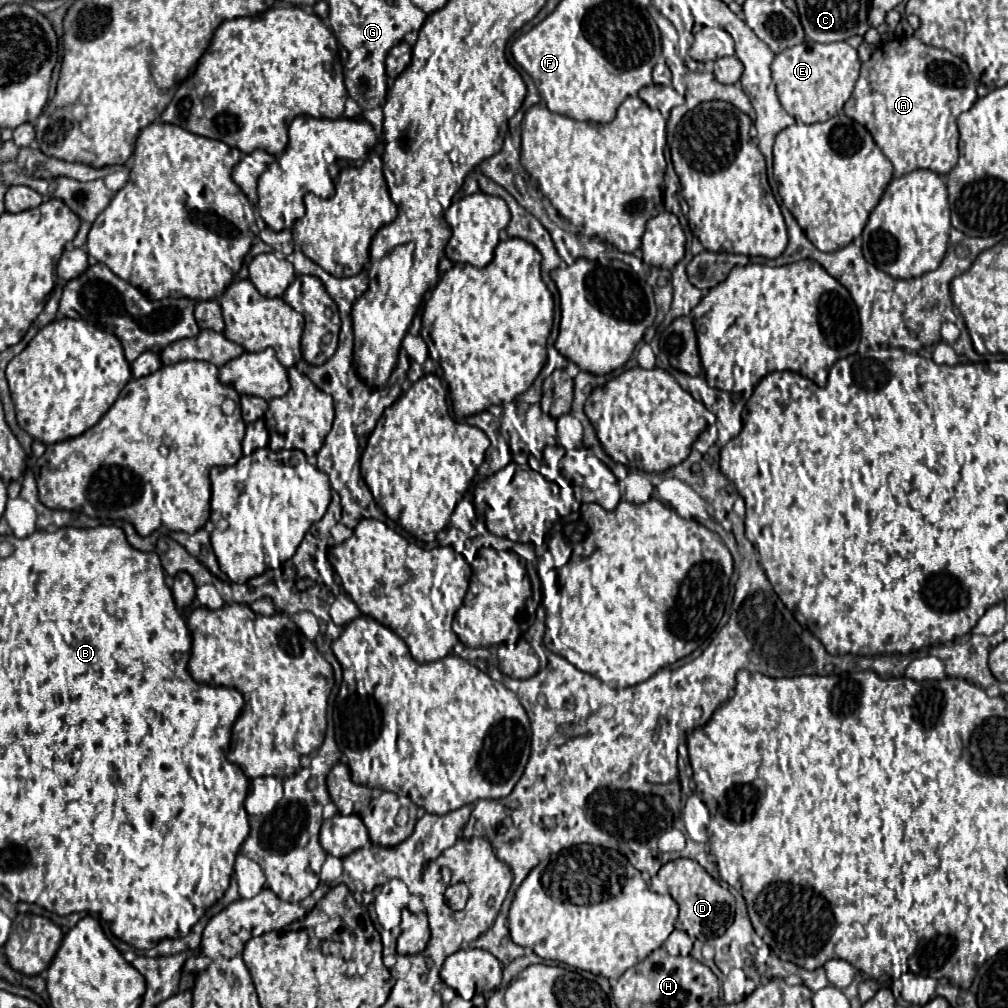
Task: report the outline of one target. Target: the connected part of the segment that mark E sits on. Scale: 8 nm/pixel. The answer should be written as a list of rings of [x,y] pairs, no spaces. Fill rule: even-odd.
[[[802,42],[776,54],[772,62],[772,80],[784,110],[804,124],[826,122],[836,116],[850,98],[860,74],[858,52],[848,42]]]

